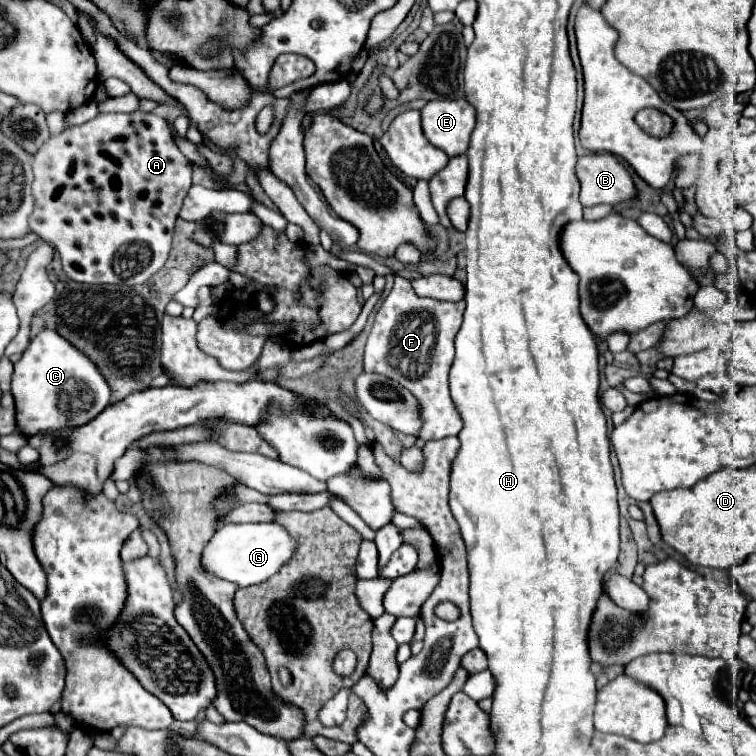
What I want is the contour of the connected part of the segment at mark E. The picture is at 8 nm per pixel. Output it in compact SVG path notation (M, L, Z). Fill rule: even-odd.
M465 98L427 102L421 110L421 118L427 140L447 152L447 156L467 152L475 128L475 108Z

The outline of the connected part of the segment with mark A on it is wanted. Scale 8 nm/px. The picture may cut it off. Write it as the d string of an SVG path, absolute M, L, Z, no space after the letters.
M99 112L93 120L79 124L79 126L69 126L65 128L63 134L59 136L51 136L47 140L47 144L41 146L41 150L33 156L33 174L35 180L31 184L33 188L33 196L35 196L35 210L29 218L29 228L39 234L43 240L51 242L55 246L55 250L61 256L63 262L63 272L71 282L79 282L79 284L127 284L127 286L137 286L147 282L153 272L157 272L171 250L171 238L173 238L173 228L175 228L175 220L177 214L181 210L183 198L187 194L187 190L191 188L191 172L193 172L193 164L181 154L181 150L177 148L173 134L169 130L169 124L151 114L151 112L133 112L133 114L115 114L115 112Z

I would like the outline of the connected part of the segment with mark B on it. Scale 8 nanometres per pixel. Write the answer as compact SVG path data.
M587 154L577 160L577 176L581 182L581 204L617 206L637 196L631 174L617 162L613 154Z

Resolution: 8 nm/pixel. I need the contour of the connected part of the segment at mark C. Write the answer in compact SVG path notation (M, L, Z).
M41 332L31 340L21 360L15 362L11 394L15 398L17 430L25 438L33 438L37 434L55 434L65 426L89 424L109 404L111 390L91 360L77 352L73 344L67 344L55 332Z

